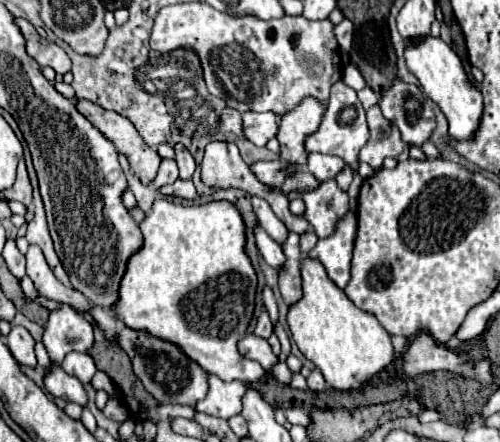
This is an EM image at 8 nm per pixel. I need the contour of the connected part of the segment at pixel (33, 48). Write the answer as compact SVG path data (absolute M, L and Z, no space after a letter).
M16 19L16 23L18 23L18 27L22 29L22 33L26 37L28 55L32 55L42 67L50 65L60 75L70 71L70 67L72 67L70 57L64 53L64 49L60 45L56 45L48 39L42 39L26 19Z

